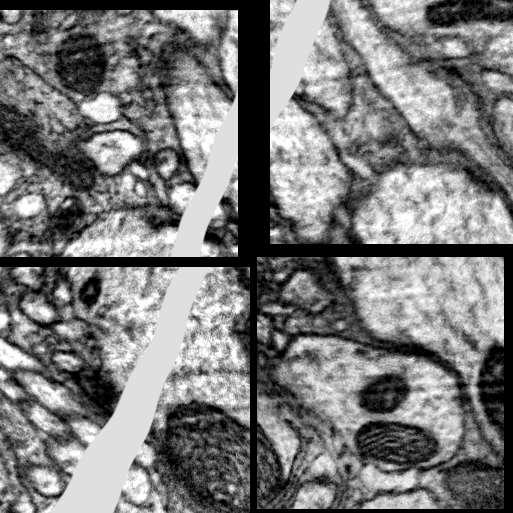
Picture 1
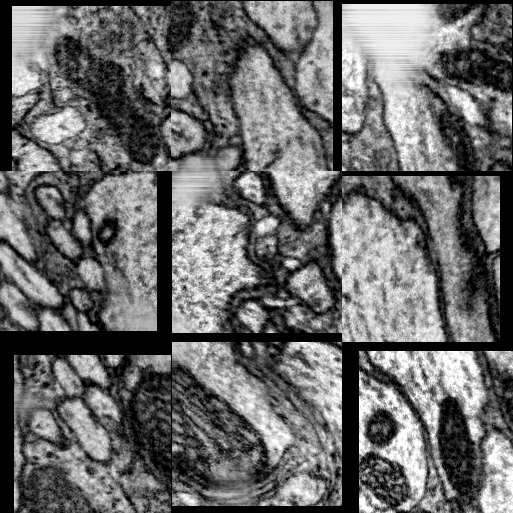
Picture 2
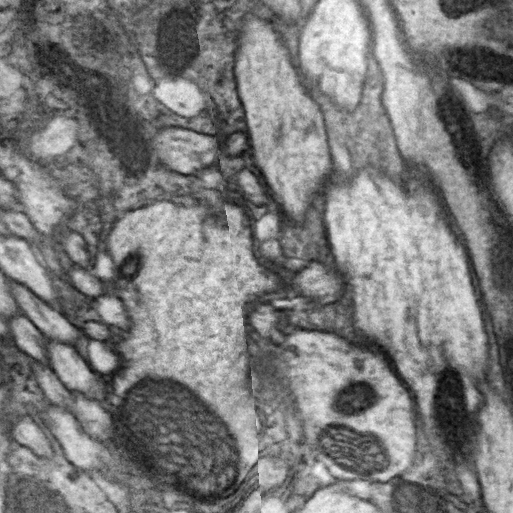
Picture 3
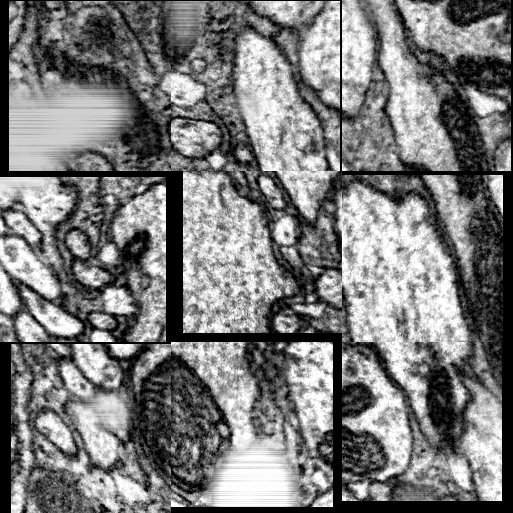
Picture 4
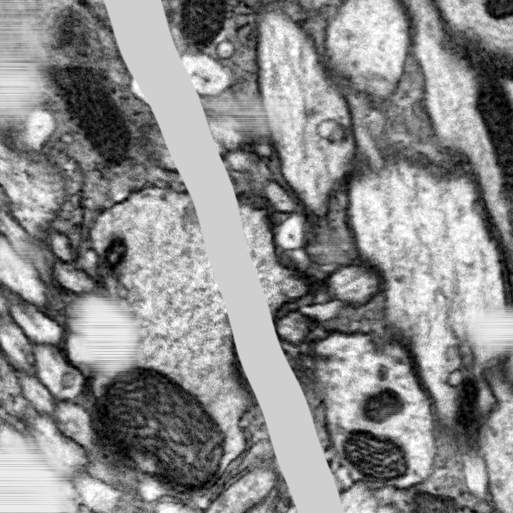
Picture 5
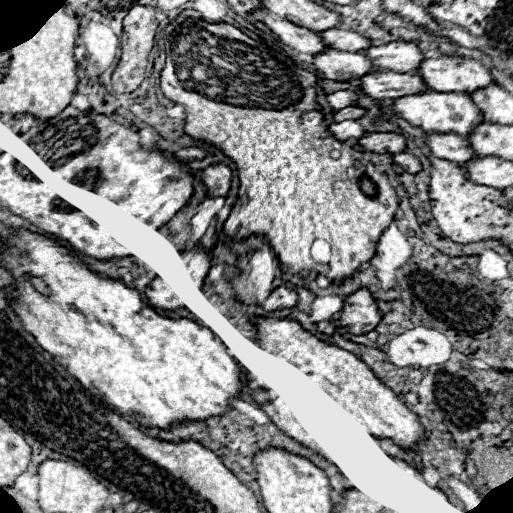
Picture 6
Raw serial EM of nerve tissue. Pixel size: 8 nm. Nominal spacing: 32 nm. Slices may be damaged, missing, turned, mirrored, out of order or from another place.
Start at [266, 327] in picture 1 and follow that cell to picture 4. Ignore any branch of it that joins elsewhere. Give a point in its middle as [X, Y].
[286, 324]

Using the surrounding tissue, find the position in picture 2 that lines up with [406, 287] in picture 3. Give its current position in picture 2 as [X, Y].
[383, 311]

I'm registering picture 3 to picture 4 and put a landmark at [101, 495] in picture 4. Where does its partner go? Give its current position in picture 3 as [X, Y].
[86, 503]

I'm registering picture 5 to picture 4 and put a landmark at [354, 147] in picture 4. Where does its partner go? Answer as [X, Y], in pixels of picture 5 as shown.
[387, 135]

